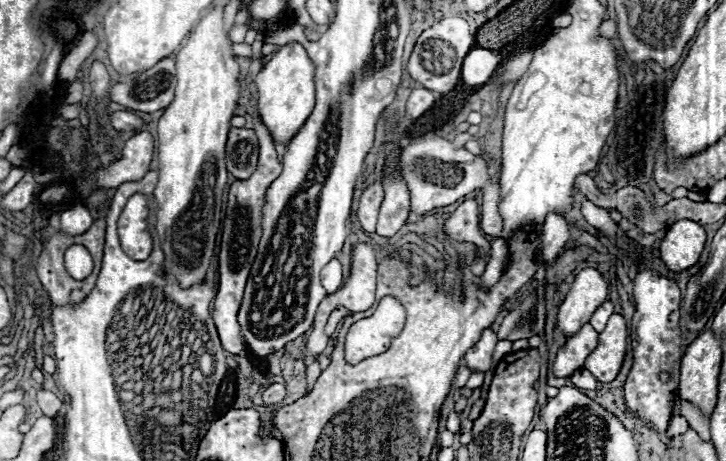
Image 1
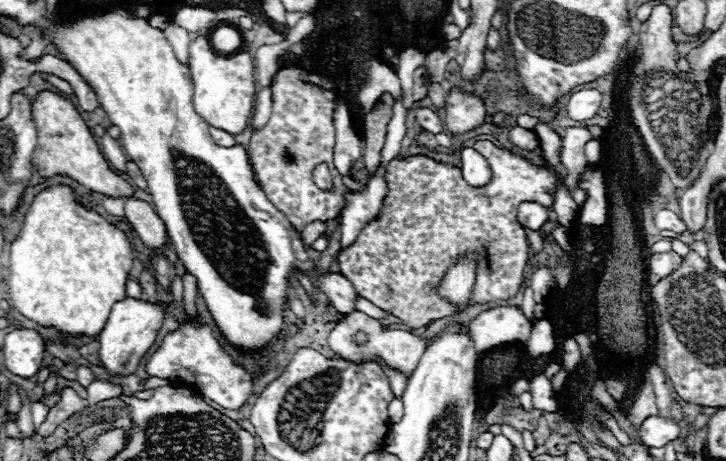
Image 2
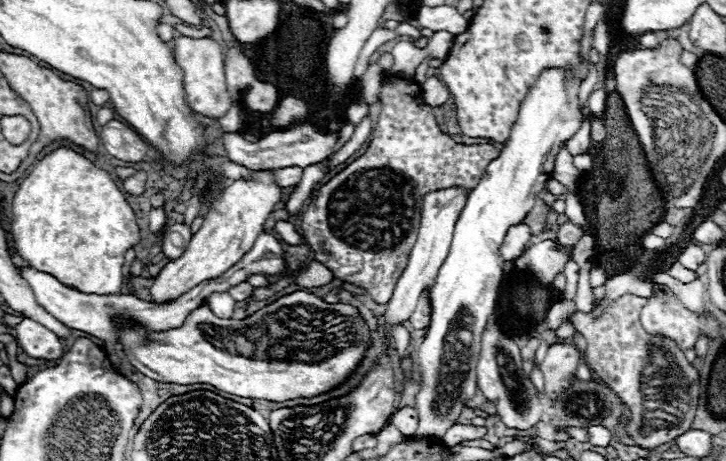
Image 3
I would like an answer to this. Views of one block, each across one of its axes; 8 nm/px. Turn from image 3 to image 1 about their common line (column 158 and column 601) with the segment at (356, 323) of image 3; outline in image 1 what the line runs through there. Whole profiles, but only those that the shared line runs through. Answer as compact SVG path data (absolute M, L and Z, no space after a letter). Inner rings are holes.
M620 314L610 316L606 328L598 336L598 346L592 350L592 354L586 358L584 368L590 370L596 380L600 382L612 382L624 362L626 356L626 320Z

